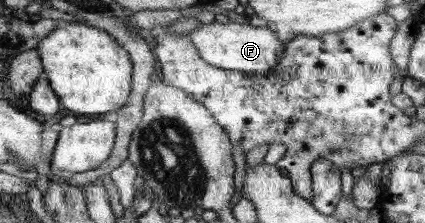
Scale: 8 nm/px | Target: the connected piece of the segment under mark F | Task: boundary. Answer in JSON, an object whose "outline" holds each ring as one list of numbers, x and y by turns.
{"outline":[[214,22,212,24,202,24,194,31,187,33,204,61,209,65,214,65,218,69,228,71,244,72,246,74,267,74,276,65,276,58,281,51,287,51,285,43,281,38,282,31,271,31,267,26,255,27,251,24,240,24,228,22,226,24]]}

